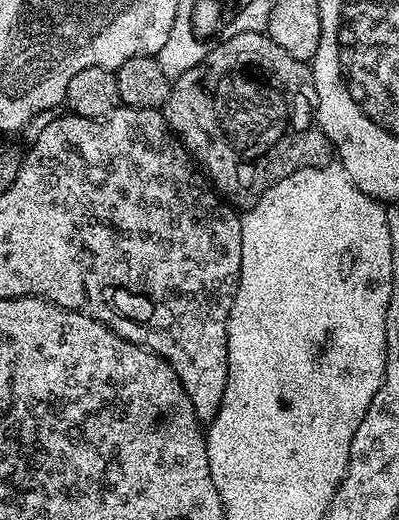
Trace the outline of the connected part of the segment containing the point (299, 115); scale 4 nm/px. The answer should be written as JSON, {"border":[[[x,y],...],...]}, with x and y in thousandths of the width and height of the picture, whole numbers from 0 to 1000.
{"border":[[[617,60],[556,77],[491,131],[434,152],[421,192],[401,210],[446,271],[521,337],[534,363],[589,398],[624,400],[672,360],[712,346],[712,338],[732,338],[732,331],[762,323],[825,319],[842,298],[822,262],[797,244],[782,210],[792,196],[784,133],[722,108],[722,100],[662,62]]]}

